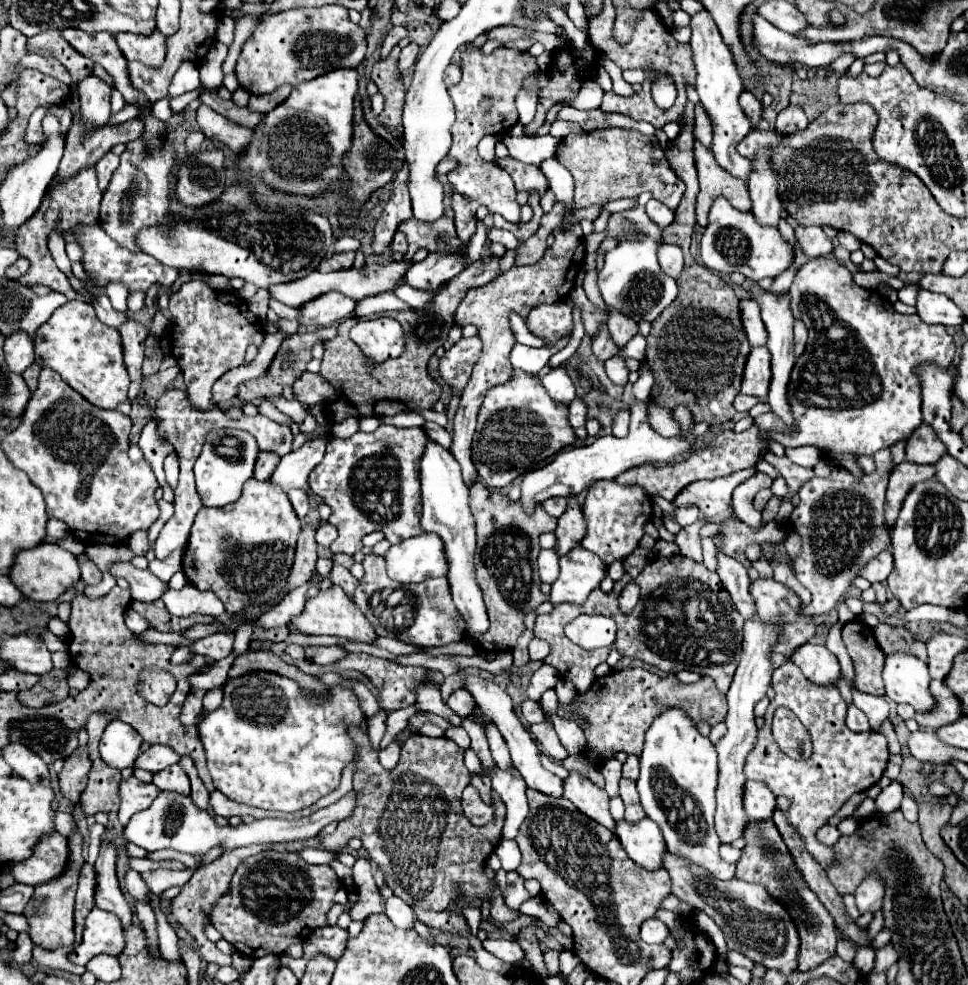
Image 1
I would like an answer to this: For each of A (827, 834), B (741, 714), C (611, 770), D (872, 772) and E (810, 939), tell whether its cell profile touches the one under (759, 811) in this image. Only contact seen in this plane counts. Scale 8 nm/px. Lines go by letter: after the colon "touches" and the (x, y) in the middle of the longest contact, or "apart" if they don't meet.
A: apart
B: touches (743, 802)
C: apart
D: touches (765, 783)
E: touches (761, 821)

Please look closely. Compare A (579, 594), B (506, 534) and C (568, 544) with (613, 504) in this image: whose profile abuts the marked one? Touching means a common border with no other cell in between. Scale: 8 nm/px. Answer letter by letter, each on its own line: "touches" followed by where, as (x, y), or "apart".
A: touches (594, 554)
B: apart
C: touches (586, 524)

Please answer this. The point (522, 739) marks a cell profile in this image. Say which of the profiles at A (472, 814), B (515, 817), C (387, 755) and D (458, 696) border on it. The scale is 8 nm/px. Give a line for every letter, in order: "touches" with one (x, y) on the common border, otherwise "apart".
A: apart
B: touches (521, 775)
C: apart
D: touches (472, 697)

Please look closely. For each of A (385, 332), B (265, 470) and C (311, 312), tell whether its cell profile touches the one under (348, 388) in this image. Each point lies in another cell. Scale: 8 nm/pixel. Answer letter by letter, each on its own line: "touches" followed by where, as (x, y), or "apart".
A: touches (387, 358)
B: apart
C: touches (343, 318)

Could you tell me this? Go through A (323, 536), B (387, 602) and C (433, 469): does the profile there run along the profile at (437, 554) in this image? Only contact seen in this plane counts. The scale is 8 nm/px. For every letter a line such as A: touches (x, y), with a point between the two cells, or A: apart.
A: apart
B: touches (407, 583)
C: touches (443, 547)

